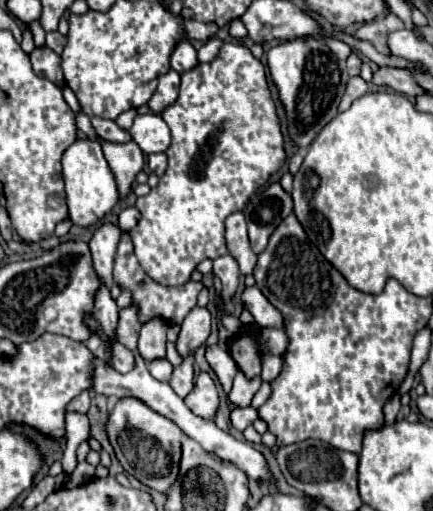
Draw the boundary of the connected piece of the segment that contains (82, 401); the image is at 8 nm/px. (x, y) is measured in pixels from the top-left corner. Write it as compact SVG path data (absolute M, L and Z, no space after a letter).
M83 390L77 398L73 398L73 402L69 402L67 410L69 412L83 412L85 414L89 410L89 392Z

